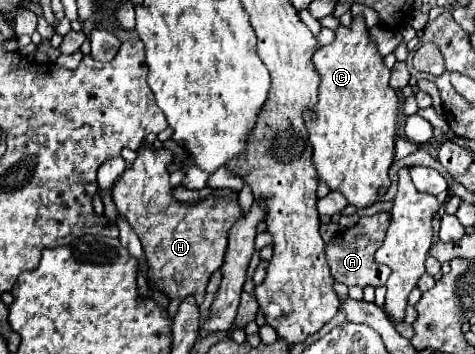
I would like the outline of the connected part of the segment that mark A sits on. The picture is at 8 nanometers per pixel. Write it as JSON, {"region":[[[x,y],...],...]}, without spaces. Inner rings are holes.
{"region":[[[381,211],[381,213],[375,213],[373,217],[361,217],[351,229],[341,231],[333,241],[327,243],[327,247],[325,247],[327,261],[329,261],[335,281],[339,281],[347,287],[353,287],[353,285],[381,287],[381,285],[385,285],[385,281],[389,277],[389,267],[375,263],[373,255],[381,247],[387,227],[389,227],[389,213]]]}

